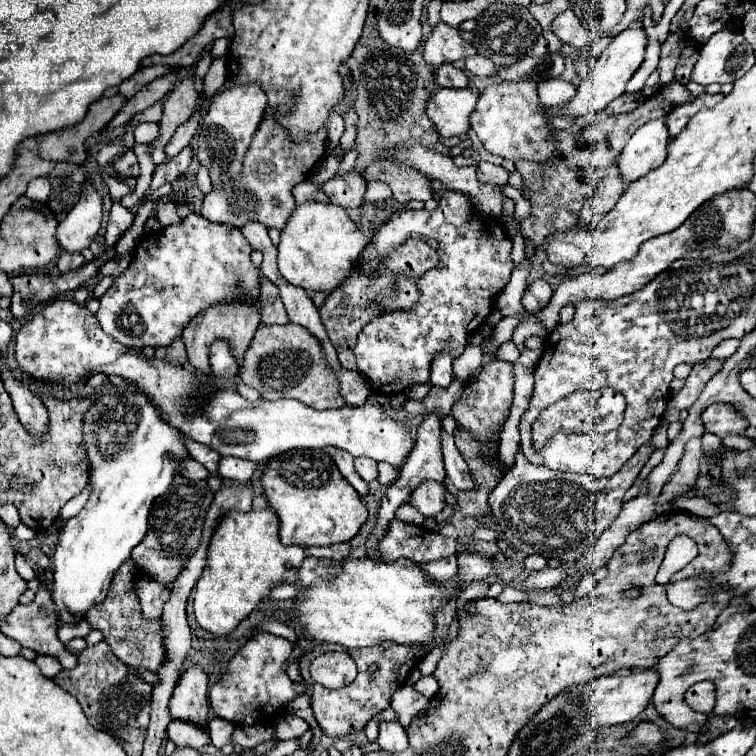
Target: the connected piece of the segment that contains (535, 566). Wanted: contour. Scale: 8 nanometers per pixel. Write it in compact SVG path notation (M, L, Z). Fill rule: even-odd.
M533 554L533 556L527 556L523 564L525 564L527 570L535 572L535 570L543 570L547 566L547 560L543 556L539 556L539 554Z

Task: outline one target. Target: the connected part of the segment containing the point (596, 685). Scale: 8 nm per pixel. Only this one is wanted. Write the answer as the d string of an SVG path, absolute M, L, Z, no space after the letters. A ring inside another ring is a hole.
M653 668L631 672L625 678L619 676L601 676L591 680L581 688L581 698L585 706L591 710L591 718L599 726L613 726L613 724L625 724L635 720L651 702L651 696L655 692L655 684L659 682L659 674Z

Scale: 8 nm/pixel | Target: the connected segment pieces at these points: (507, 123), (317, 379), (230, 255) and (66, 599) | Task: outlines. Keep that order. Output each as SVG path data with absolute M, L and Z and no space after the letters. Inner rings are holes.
M531 80L507 82L507 84L489 84L481 94L479 102L471 114L471 128L483 142L483 148L495 156L507 160L531 160L547 162L553 156L555 128L547 126L549 114L537 100L537 84Z
M297 324L261 326L247 348L239 376L243 384L255 388L265 400L295 398L315 410L345 406L335 384L335 372L327 368L319 340Z
M189 214L185 218L181 218L177 224L171 224L171 226L165 226L161 232L157 232L155 236L145 236L139 240L139 244L135 246L135 252L133 252L133 260L129 264L129 268L125 272L121 272L113 286L101 296L101 306L99 306L99 312L97 312L97 320L101 324L101 328L105 330L105 334L113 336L117 342L129 346L129 348L139 348L143 350L145 346L151 346L151 348L167 348L171 346L171 342L181 336L183 328L197 316L201 314L203 310L207 310L209 306L217 306L217 304L233 304L233 302L249 302L249 304L257 304L259 302L259 284L261 284L261 272L259 268L253 266L251 262L251 246L247 244L245 236L241 234L241 230L237 228L231 228L231 226L225 226L225 224L215 224L215 222L209 222L207 218L203 218L201 214Z
M127 382L127 388L125 388L125 390L115 392L115 394L103 394L101 398L95 400L95 404L93 404L93 406L89 408L89 412L85 414L83 436L85 436L85 446L87 446L87 458L89 458L89 470L91 470L91 472L89 472L89 478L91 478L91 482L93 482L93 492L91 492L91 498L89 498L87 506L85 506L77 516L69 518L67 524L63 526L63 530L59 532L59 542L57 542L57 548L55 548L55 554L53 554L53 592L51 592L51 596L53 596L55 614L57 614L59 622L67 622L67 624L77 624L77 622L81 622L81 620L85 618L87 610L89 610L95 602L103 602L103 600L105 600L107 590L109 590L109 584L111 584L111 580L113 580L113 574L117 572L117 568L119 568L125 560L131 558L131 550L143 540L143 536L145 536L145 532L147 532L147 518L149 518L149 510L151 510L153 500L155 500L157 496L161 496L161 494L167 492L167 488L171 486L173 478L179 474L179 468L177 468L179 460L181 460L183 456L187 456L187 448L185 448L183 440L181 440L181 438L183 438L181 432L175 430L173 426L169 426L169 424L159 416L159 410L147 400L147 396L141 394L141 392L135 388L135 384L131 384L131 382ZM169 452L175 454L175 458L169 458L169 456L167 456Z

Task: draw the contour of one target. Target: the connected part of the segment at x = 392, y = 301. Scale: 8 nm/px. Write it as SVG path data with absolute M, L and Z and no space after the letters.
M409 238L401 248L397 248L379 268L377 276L367 276L361 270L355 270L349 280L333 290L325 304L321 306L321 322L329 334L331 344L337 350L339 362L347 370L359 370L355 364L355 354L353 348L357 344L357 334L359 330L375 316L387 310L397 310L397 308L411 308L419 300L419 288L415 286L415 280L425 274L431 268L441 268L439 264L439 254L433 246L429 246L421 238Z

